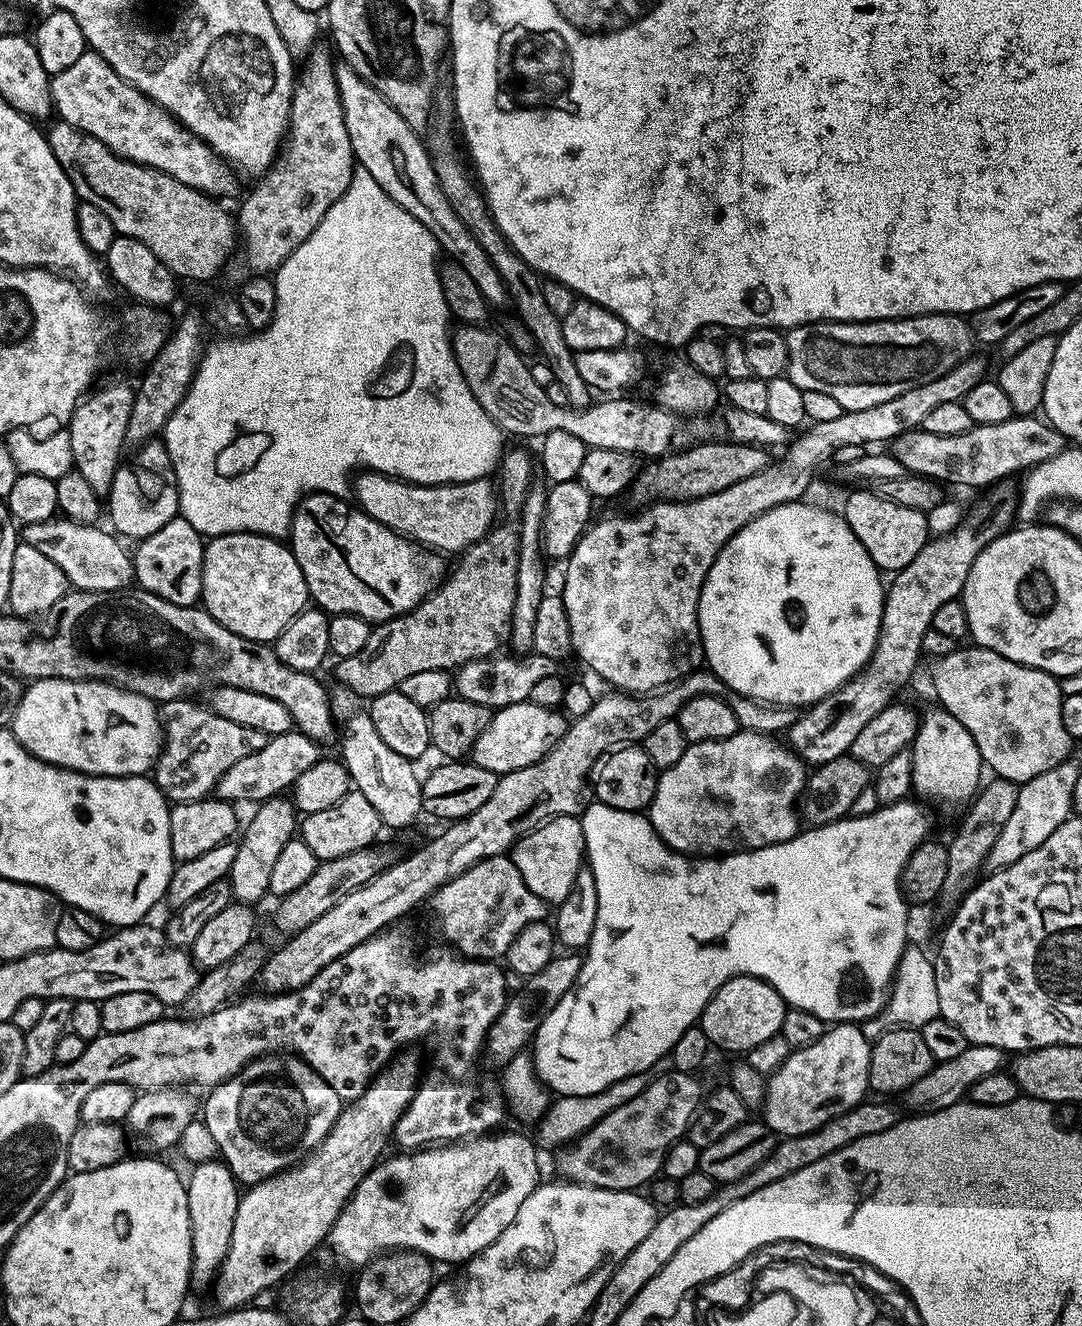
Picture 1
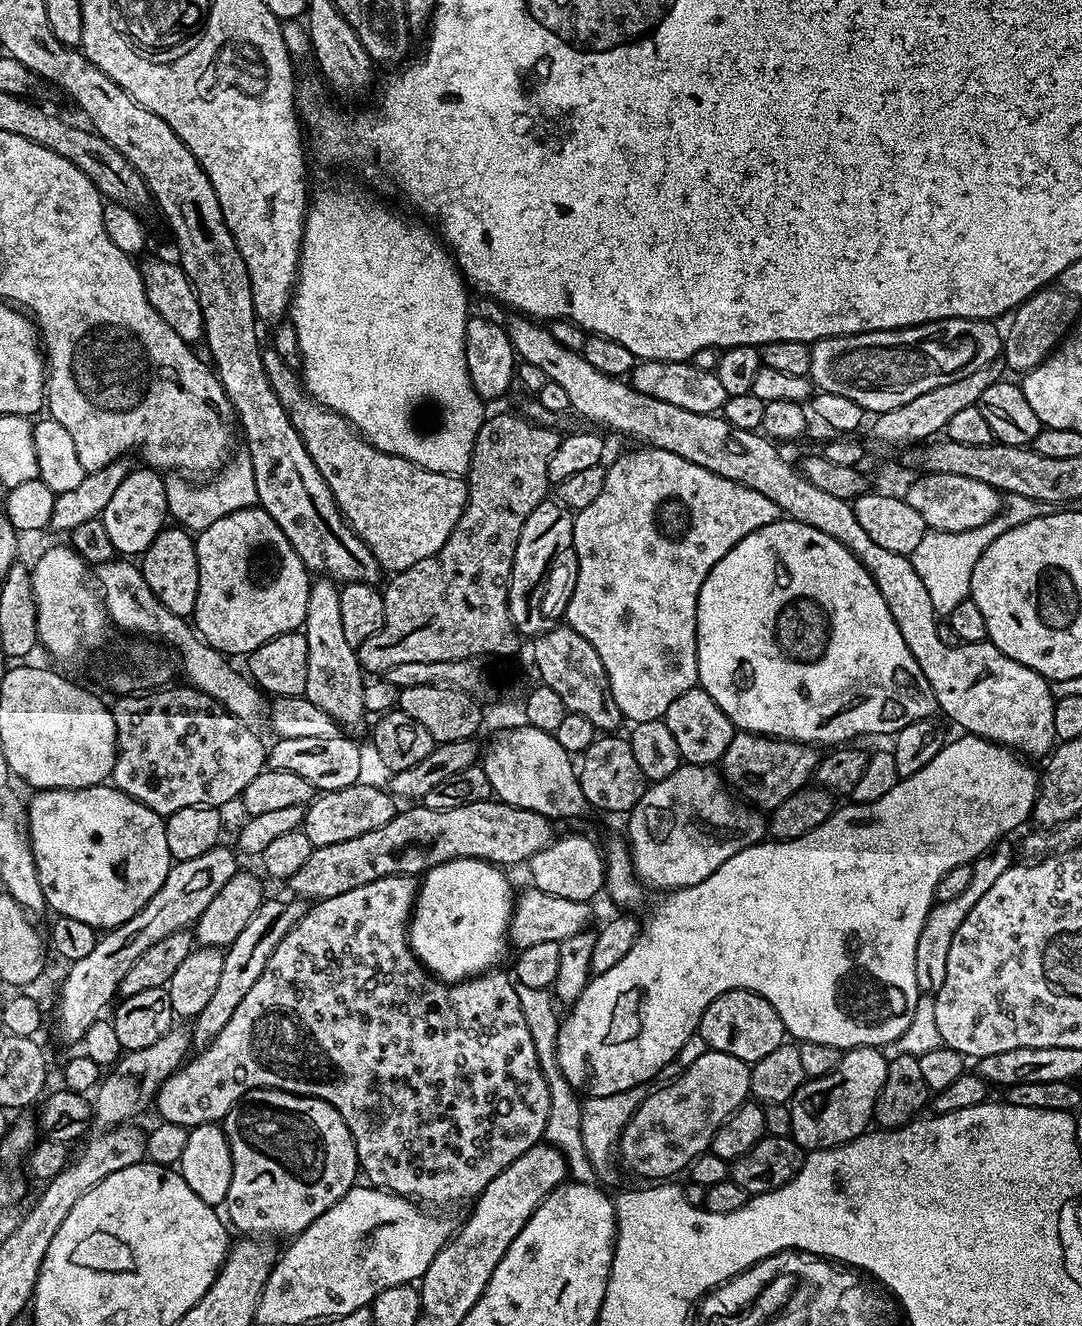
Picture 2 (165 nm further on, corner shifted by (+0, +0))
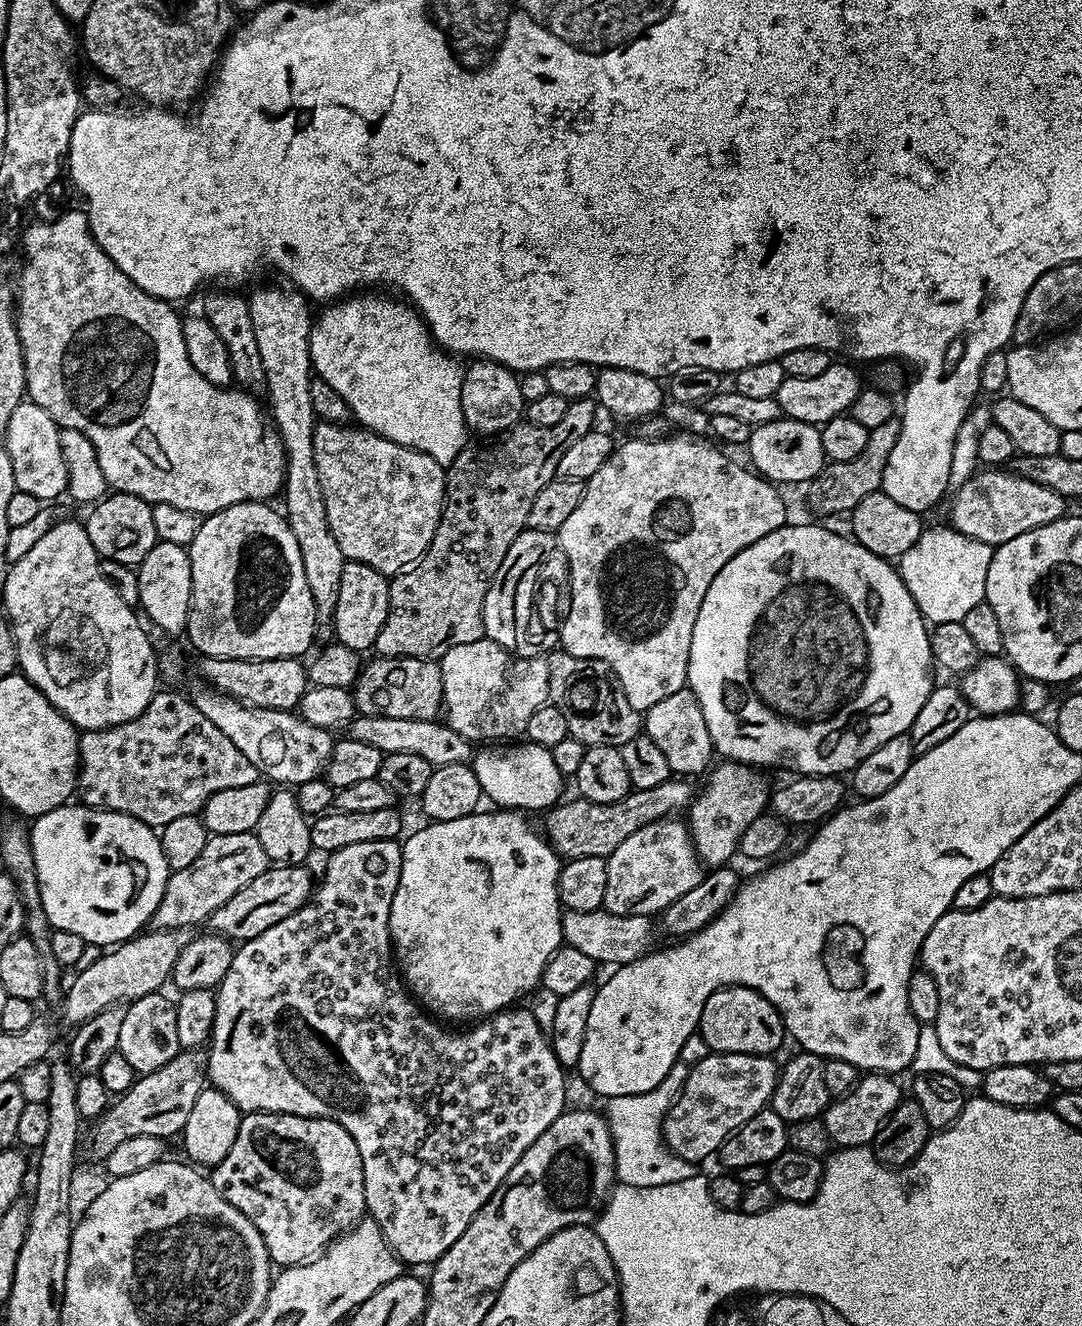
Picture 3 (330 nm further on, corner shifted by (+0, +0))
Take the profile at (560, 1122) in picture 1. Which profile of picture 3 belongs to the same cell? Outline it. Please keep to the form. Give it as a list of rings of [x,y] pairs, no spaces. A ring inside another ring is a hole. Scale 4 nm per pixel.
[[[676,1063],[662,1078],[654,1090],[642,1094],[613,1096],[607,1101],[606,1119],[612,1131],[616,1151],[616,1179],[619,1183],[635,1188],[646,1186],[670,1186],[670,1182],[682,1182],[694,1175],[693,1161],[678,1158],[664,1143],[664,1116],[677,1096],[684,1091],[689,1065]]]

